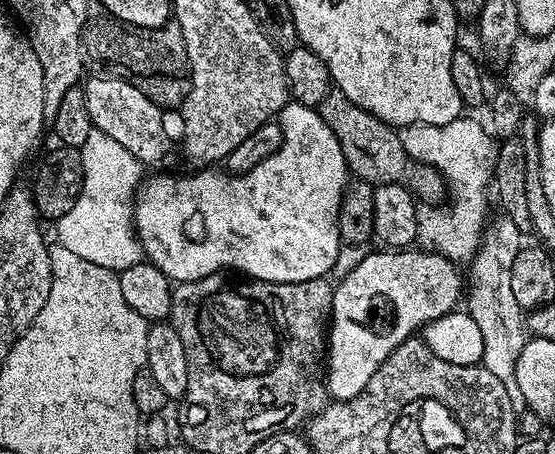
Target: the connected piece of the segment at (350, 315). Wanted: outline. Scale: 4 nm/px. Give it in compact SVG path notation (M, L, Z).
M379 249L380 251L369 250L362 261L358 261L358 265L354 265L354 269L350 269L350 273L346 273L335 284L336 293L334 295L334 334L332 334L332 361L326 366L326 386L328 394L333 400L353 399L358 397L358 393L362 393L362 389L366 387L370 381L370 377L374 377L374 373L378 371L378 365L382 365L382 361L386 361L386 357L390 357L390 353L394 353L394 349L398 349L398 345L402 345L407 339L413 338L421 329L423 329L430 321L434 321L438 317L442 317L446 313L457 310L461 306L462 296L466 291L466 279L462 274L461 268L452 260L447 259L445 255L440 255L437 251L427 249Z

